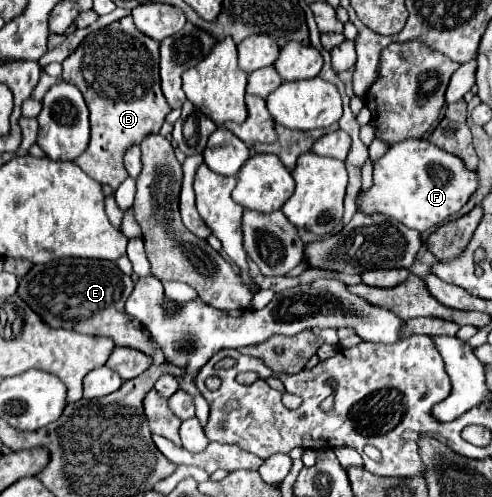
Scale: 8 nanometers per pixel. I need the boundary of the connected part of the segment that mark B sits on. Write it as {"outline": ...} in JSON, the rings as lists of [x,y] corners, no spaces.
{"outline":[[[121,18],[97,32],[91,32],[79,48],[63,62],[63,80],[77,86],[87,102],[91,112],[91,140],[89,148],[75,160],[75,164],[99,184],[107,184],[117,190],[119,184],[127,178],[127,170],[123,168],[123,156],[131,144],[141,144],[143,136],[151,132],[159,132],[167,112],[171,106],[167,104],[161,86],[159,86],[159,42],[139,32],[133,24],[133,18]]]}

